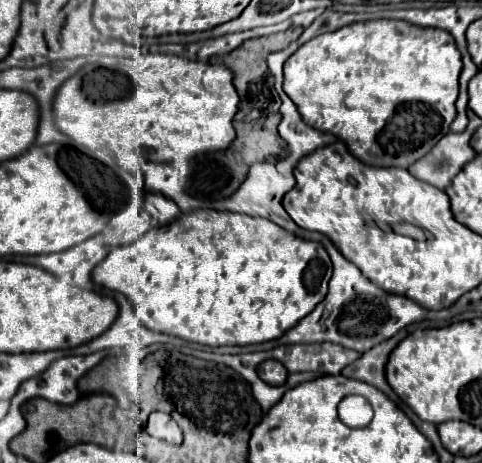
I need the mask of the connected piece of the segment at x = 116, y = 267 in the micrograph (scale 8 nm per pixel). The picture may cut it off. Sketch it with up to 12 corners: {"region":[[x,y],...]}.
{"region":[[195,210],[93,282],[149,330],[275,340],[325,298],[321,242]]}

